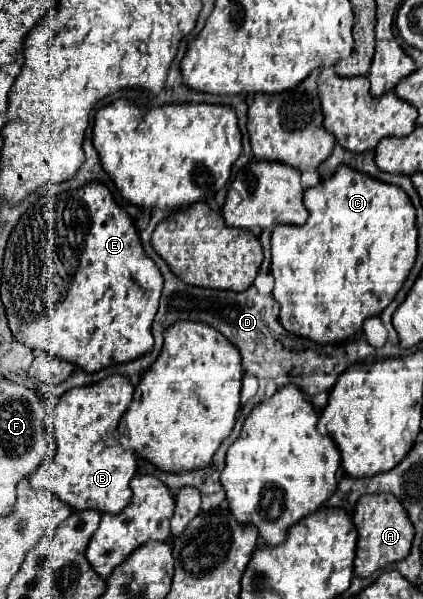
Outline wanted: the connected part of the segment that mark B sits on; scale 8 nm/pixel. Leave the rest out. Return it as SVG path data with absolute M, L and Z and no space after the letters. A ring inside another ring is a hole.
M113 374L105 380L93 384L93 386L81 386L65 392L55 408L53 414L53 436L57 444L57 452L53 458L43 460L39 468L29 476L29 484L35 490L49 490L55 498L59 498L63 504L67 504L71 510L99 510L105 514L119 514L129 502L131 502L131 488L129 482L135 476L137 462L135 454L129 450L123 450L119 446L119 434L117 426L121 416L127 412L129 402L133 398L133 386L127 376Z

